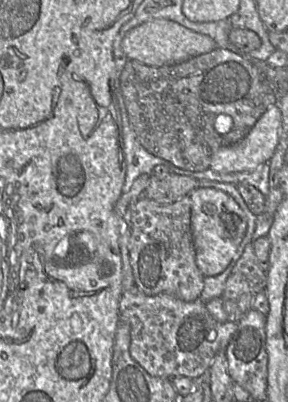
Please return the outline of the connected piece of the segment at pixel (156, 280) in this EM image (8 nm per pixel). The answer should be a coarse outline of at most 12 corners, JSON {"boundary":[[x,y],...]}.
{"boundary":[[189,196],[142,197],[128,250],[144,294],[200,297]]}

